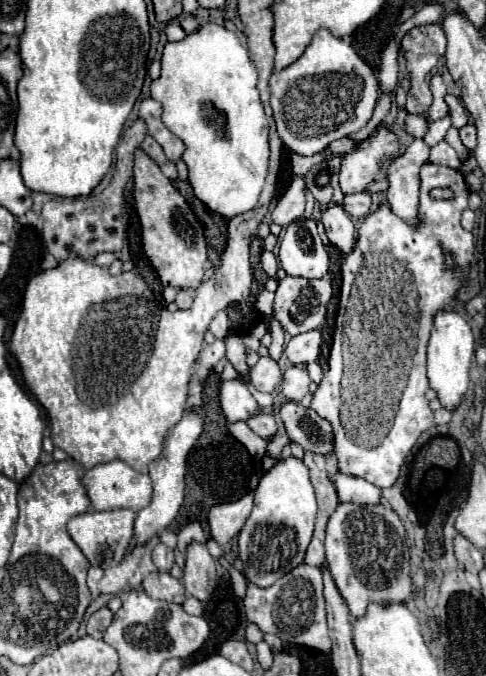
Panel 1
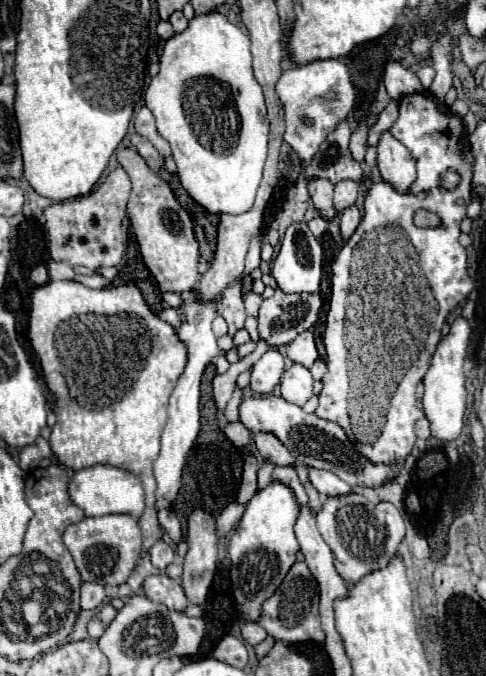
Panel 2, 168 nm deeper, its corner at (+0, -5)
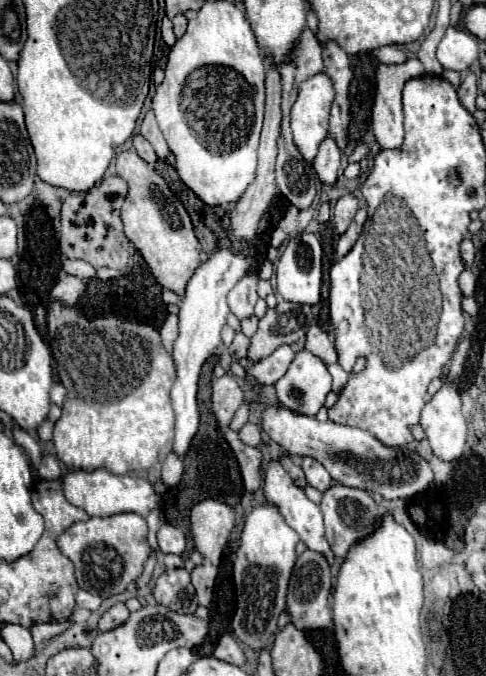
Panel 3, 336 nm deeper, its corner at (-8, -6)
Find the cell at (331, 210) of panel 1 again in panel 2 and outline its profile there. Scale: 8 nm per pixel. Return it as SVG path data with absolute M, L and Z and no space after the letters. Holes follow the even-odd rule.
M315 179L315 181L309 183L309 195L311 195L319 215L325 221L329 221L329 219L339 215L335 211L335 205L333 205L333 183L329 183L327 179Z

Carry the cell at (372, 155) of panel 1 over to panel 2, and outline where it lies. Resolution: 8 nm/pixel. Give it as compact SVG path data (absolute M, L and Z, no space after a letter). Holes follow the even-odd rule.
M343 179L335 185L335 207L341 213L345 207L353 205L359 195L359 183L353 179Z

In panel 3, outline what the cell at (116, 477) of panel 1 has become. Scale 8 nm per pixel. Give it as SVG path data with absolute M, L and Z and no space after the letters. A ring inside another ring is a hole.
M99 468L95 472L83 472L83 470L67 472L63 476L63 494L73 506L83 508L89 516L101 516L101 518L119 512L135 512L147 516L159 504L159 496L155 494L149 480L137 476L115 476L105 468Z

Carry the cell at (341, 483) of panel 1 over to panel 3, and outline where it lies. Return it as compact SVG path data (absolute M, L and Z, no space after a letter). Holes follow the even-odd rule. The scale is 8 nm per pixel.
M305 456L305 458L301 460L301 468L303 468L303 472L305 472L305 478L307 478L307 484L309 484L309 486L325 492L325 490L333 484L329 472L327 472L327 470L323 468L323 464L319 464L315 458Z

